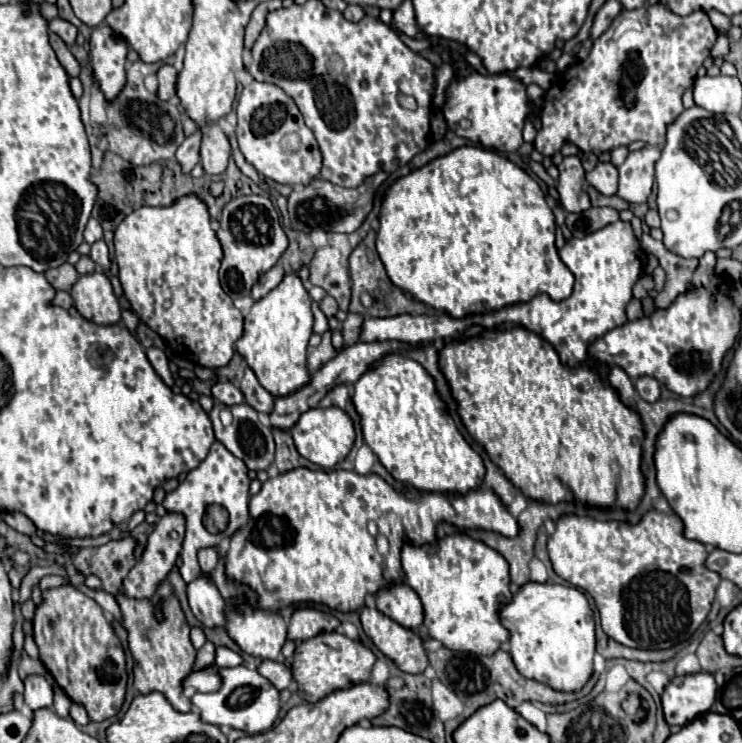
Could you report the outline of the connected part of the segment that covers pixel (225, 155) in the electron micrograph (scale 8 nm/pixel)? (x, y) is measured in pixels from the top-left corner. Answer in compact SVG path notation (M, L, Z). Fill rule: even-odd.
M210 124L204 130L200 146L200 162L206 174L222 174L228 166L230 142L218 124Z

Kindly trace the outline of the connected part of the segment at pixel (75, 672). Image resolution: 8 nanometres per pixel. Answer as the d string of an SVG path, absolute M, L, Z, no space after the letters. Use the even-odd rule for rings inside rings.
M60 586L42 592L44 602L36 608L34 640L42 664L56 678L72 702L82 704L94 722L114 716L126 694L126 658L102 608L74 586Z

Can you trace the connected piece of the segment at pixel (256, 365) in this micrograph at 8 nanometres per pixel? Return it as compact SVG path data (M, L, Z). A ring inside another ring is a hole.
M288 272L276 288L272 288L262 300L254 302L244 316L244 336L236 342L236 352L254 370L260 384L274 396L286 396L296 392L310 380L306 368L306 346L312 334L312 300L298 274Z

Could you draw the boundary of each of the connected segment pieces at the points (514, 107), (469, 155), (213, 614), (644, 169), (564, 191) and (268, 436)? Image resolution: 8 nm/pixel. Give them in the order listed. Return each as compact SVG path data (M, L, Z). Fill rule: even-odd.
M472 72L464 78L454 76L450 86L444 90L446 102L442 106L444 118L448 126L462 138L482 144L486 148L494 148L498 152L516 152L520 148L522 140L522 126L530 114L530 102L526 96L524 84L518 80L512 80L506 74L496 76L484 76L478 72ZM462 118L468 118L472 122L472 128L462 130L458 122Z
M460 146L398 178L384 192L376 250L398 288L436 310L442 308L454 318L464 318L466 314L486 314L508 304L528 302L542 292L556 302L568 298L574 276L558 258L554 230L554 214L534 178L496 152Z
M198 578L188 584L188 602L194 616L208 628L226 626L226 604L216 584L206 578Z
M644 146L642 150L630 152L624 164L618 168L618 196L630 204L642 204L652 192L654 164L660 156L656 146Z
M566 156L562 164L558 166L560 178L558 178L558 194L560 202L568 212L584 212L590 208L588 198L588 182L584 176L584 168L578 160L578 156Z
M216 404L210 412L210 420L214 424L214 436L218 442L222 442L236 458L240 458L250 470L268 470L268 466L274 462L274 440L272 440L272 430L270 426L262 424L258 412L250 408L248 404L238 404L228 408L234 414L234 422L230 426L222 426L220 422L220 406Z

